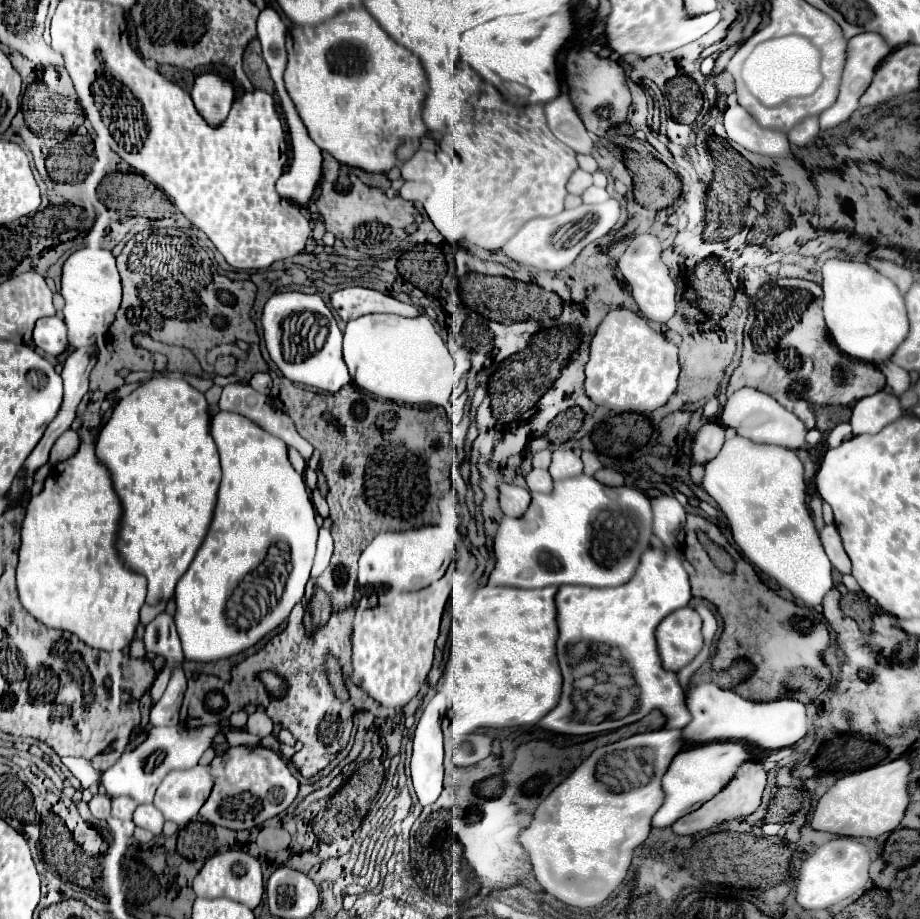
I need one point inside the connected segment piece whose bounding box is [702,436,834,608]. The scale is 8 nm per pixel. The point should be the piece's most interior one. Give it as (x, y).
(760, 488)

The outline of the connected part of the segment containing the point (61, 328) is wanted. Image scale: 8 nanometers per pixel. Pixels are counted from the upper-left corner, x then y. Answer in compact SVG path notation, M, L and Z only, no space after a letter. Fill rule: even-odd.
M60 316L40 318L34 328L34 342L38 348L42 348L46 354L62 354L68 348L68 336L66 336L66 324Z

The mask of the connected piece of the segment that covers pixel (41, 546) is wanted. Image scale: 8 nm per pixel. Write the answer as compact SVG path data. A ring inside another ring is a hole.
M78 428L80 446L76 454L52 466L40 494L32 496L22 522L22 544L18 552L16 584L22 606L44 626L68 630L84 644L98 650L126 648L138 626L138 612L146 598L146 578L124 566L118 556L116 540L120 530L122 506L114 490L112 476L96 456L96 438L90 428Z

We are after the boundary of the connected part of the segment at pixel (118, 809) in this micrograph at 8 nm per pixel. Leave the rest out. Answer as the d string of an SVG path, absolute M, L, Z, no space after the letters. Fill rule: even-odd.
M120 796L112 800L112 816L120 820L132 820L132 814L136 810L136 802L128 796Z

